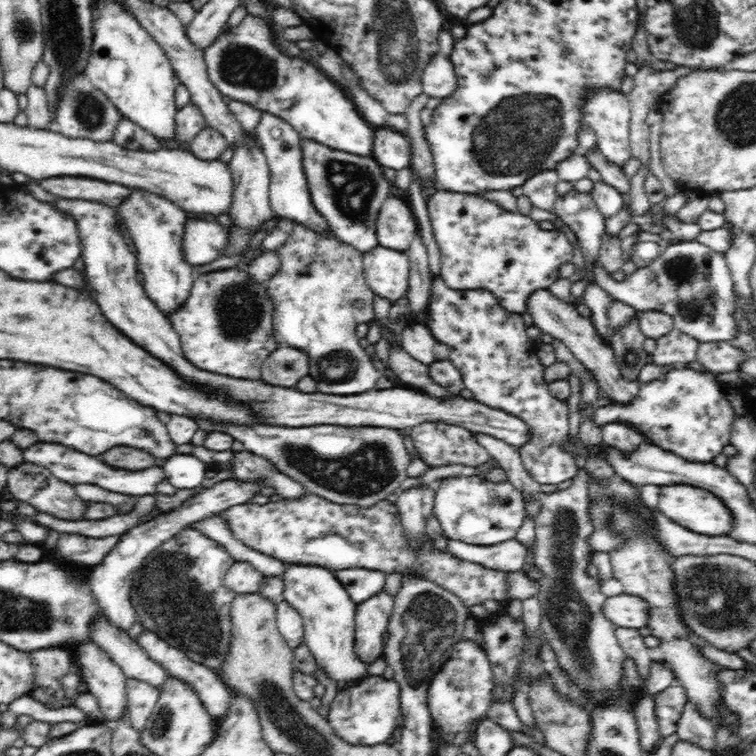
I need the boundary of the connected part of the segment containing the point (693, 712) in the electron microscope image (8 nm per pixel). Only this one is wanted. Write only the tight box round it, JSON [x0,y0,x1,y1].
[677,701,716,751]

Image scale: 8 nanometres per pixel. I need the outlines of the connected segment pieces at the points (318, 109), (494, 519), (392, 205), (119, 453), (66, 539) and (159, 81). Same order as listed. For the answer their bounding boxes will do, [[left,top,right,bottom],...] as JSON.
[[203,14,374,157],[433,475,526,546],[376,195,419,250],[100,446,156,471],[54,533,119,570],[85,1,180,141]]

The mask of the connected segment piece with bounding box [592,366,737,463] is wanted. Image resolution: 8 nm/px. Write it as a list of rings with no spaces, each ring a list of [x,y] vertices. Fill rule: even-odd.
[[[687,366],[672,368],[652,382],[640,382],[638,394],[629,403],[623,405],[612,403],[596,408],[592,421],[599,427],[611,422],[625,423],[640,432],[647,442],[680,458],[690,462],[713,463],[714,458],[723,454],[724,447],[731,444],[732,422],[737,416],[724,395],[724,385],[723,382],[718,381],[714,372],[698,372]]]

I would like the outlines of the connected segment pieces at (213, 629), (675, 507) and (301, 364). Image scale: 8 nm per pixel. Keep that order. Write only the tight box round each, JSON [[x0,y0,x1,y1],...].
[[131,529,237,674],[657,484,733,537],[262,346,310,388]]

